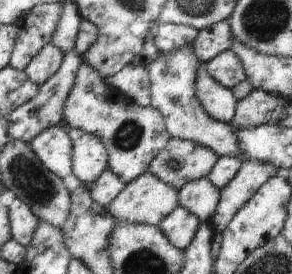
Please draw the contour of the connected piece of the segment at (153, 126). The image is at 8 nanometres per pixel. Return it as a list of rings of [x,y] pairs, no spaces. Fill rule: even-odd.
[[[84,61],[76,72],[63,114],[64,126],[84,130],[100,139],[109,155],[107,169],[113,171],[124,183],[148,172],[152,160],[172,138],[160,111],[151,105],[135,105],[132,100],[123,97],[120,91],[106,85],[101,75]]]

